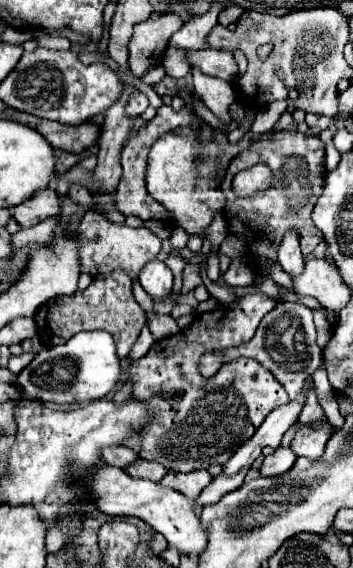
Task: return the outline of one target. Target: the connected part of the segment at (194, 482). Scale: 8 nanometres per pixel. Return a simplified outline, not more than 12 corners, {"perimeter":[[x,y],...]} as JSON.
{"perimeter":[[207,470],[169,472],[161,484],[195,500],[213,480]]}

